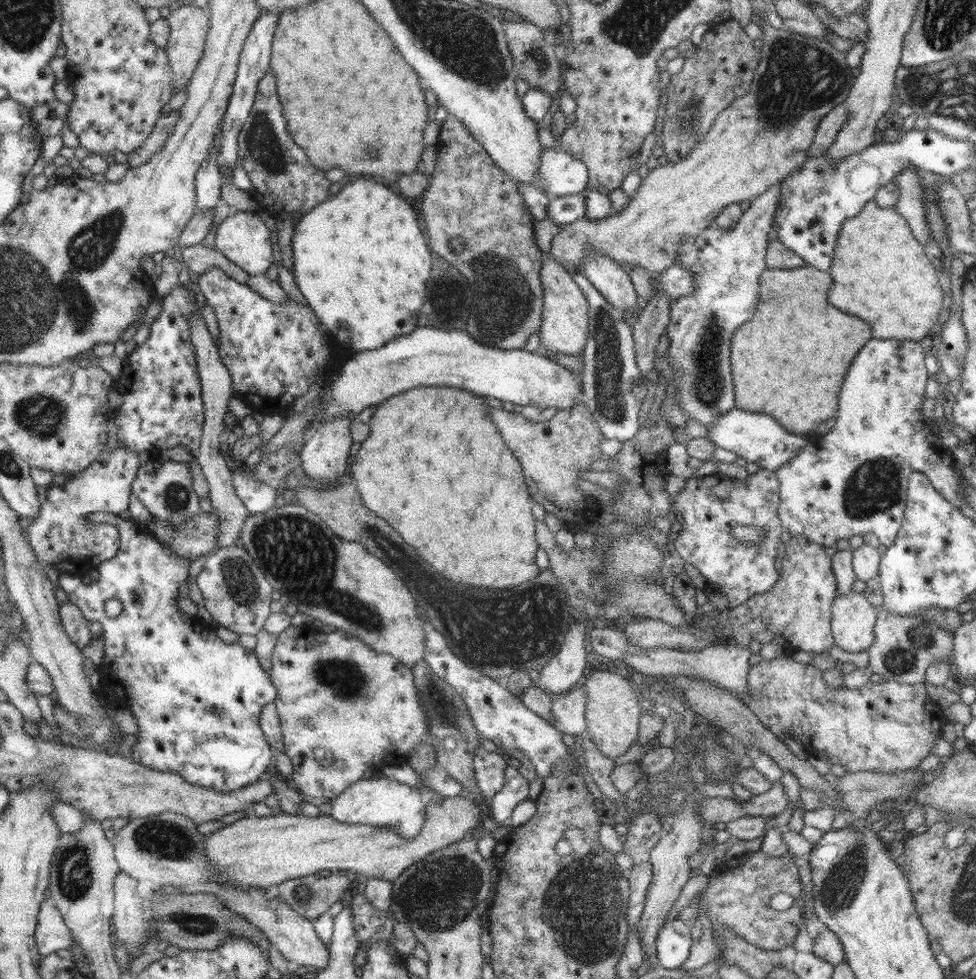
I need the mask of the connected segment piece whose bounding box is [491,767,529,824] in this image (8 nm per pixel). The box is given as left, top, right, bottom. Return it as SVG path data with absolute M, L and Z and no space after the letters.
M513 767L510 776L506 778L504 786L492 799L492 816L500 823L508 822L513 810L528 796L529 782Z

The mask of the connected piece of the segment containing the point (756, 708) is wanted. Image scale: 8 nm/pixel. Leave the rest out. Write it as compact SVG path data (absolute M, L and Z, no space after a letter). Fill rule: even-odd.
M783 656L775 660L762 660L750 668L747 693L739 699L760 719L772 735L790 744L797 741L809 753L819 753L831 764L842 764L847 772L900 772L919 767L923 758L933 752L934 743L941 737L941 730L949 722L946 709L938 705L926 693L926 682L902 684L896 681L875 683L868 681L860 688L848 688L843 684L833 686L823 681L822 672L807 662L796 662Z

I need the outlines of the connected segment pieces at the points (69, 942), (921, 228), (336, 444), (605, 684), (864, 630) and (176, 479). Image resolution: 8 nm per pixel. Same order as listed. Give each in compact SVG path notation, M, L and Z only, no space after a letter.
M48 896L41 902L37 916L35 945L42 959L51 952L78 945L71 930L66 926L60 911Z
M906 168L902 174L894 178L894 183L900 191L900 198L894 205L896 212L904 217L909 224L911 233L918 243L926 246L931 230L928 228L925 211L926 189L920 182L917 172Z
M339 414L332 420L325 420L325 422L321 422L310 430L310 437L301 448L298 458L300 468L312 480L322 482L322 484L331 484L346 472L350 446L354 443L350 436L350 423L354 419L356 419L356 416L353 416L353 414Z
M608 671L596 672L585 682L586 687L586 731L598 750L608 758L618 758L628 752L636 741L640 728L641 703L625 674Z
M838 594L831 608L831 632L835 645L847 652L867 651L874 642L878 608L863 594Z
M150 460L138 467L137 475L131 484L131 494L138 497L138 500L160 521L172 521L185 523L190 520L198 511L200 497L193 489L189 463L172 461Z

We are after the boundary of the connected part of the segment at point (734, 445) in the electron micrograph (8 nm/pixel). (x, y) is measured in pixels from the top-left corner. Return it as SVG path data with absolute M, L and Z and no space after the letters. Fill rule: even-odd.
M732 407L728 412L718 416L713 425L708 428L707 438L720 448L734 452L748 463L754 462L762 469L776 471L784 466L806 446L806 436L788 432L775 418L766 414L750 414Z

